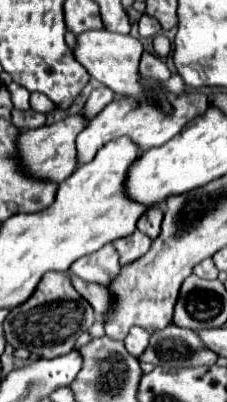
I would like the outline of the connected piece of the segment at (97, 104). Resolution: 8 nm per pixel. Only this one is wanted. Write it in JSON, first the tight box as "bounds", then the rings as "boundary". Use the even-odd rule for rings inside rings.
{"bounds":[84,86,114,120],"boundary":[[[100,86],[100,88],[96,88],[96,90],[92,90],[92,94],[90,94],[90,98],[88,98],[88,102],[86,102],[86,106],[84,106],[84,116],[88,118],[88,120],[92,120],[100,110],[104,110],[110,102],[114,100],[114,92],[110,92],[110,88],[108,86]]]}

